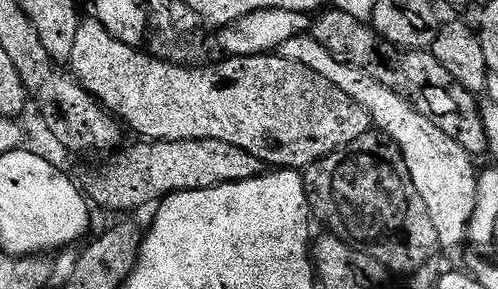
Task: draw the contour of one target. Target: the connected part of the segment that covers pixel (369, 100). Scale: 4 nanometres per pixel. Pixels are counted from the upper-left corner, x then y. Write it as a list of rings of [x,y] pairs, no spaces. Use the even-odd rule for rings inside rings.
[[[306,32],[284,42],[279,53],[282,58],[295,60],[295,64],[303,64],[303,68],[311,68],[319,72],[335,88],[343,88],[347,96],[351,96],[366,112],[369,113],[372,125],[382,134],[391,136],[395,144],[403,152],[403,160],[407,160],[407,172],[411,172],[411,180],[415,180],[415,189],[427,203],[427,212],[431,212],[431,220],[435,223],[435,233],[439,235],[442,251],[457,250],[466,245],[469,236],[469,221],[475,212],[477,203],[478,167],[473,167],[474,159],[464,148],[436,122],[432,122],[425,114],[418,112],[417,107],[403,96],[391,92],[379,80],[367,76],[359,68],[347,64],[337,58],[322,42],[315,40],[312,33]]]

